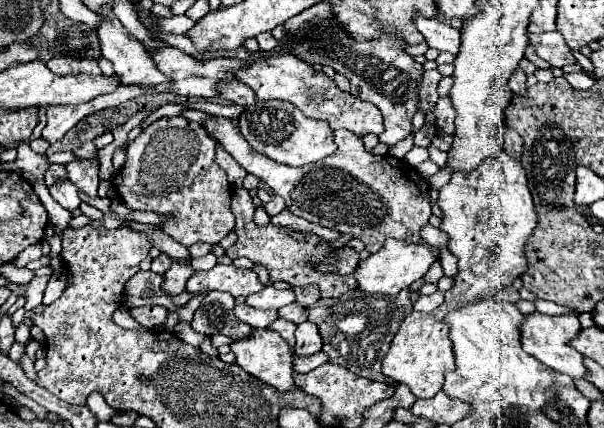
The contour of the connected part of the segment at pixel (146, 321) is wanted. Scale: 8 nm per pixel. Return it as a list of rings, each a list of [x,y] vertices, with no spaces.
[[[146,304],[146,306],[138,306],[138,308],[130,308],[130,316],[142,326],[142,328],[158,328],[164,318],[168,316],[168,310],[162,306],[154,306],[154,304]]]

